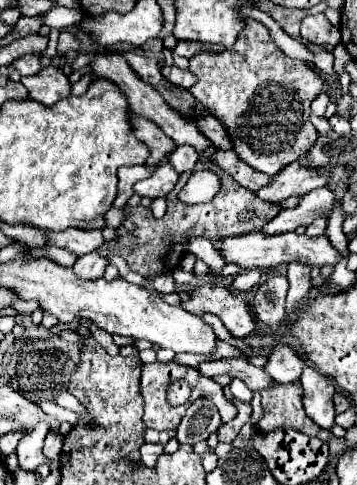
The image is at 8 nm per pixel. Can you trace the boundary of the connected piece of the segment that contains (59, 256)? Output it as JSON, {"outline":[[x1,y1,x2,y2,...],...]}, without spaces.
{"outline":[[45,245,45,247,41,247,39,251,49,251,49,255,53,255,53,259,57,259,57,263,61,263,61,265,65,265,65,267,71,267,71,265,77,261,77,255,73,255,71,251,63,249,63,247]]}

